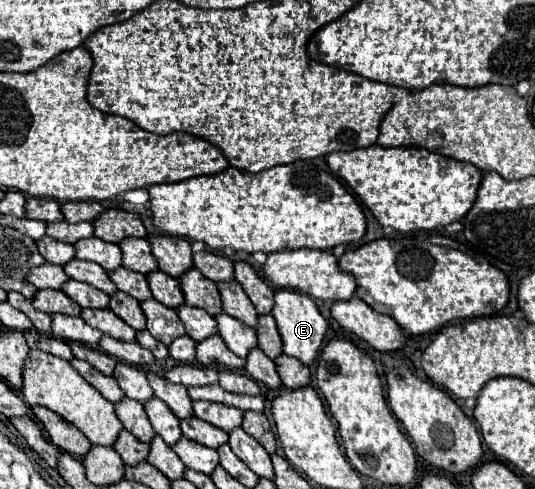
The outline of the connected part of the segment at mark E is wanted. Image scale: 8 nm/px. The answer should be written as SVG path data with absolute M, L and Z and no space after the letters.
M277 289L275 291L275 307L273 307L273 317L279 327L279 335L283 339L283 353L289 357L299 359L303 365L311 365L317 359L317 353L321 351L327 335L327 321L319 313L317 305L313 299L307 295L301 295L297 291L287 291L287 289Z

